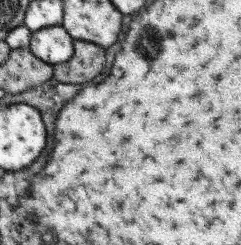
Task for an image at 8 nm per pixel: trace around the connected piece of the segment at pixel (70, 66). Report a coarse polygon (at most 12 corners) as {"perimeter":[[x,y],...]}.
{"perimeter":[[73,39],[74,55],[54,66],[59,83],[86,83],[106,65],[105,48]]}

